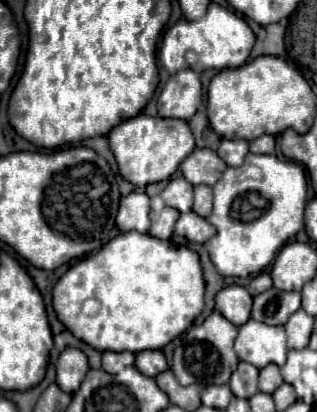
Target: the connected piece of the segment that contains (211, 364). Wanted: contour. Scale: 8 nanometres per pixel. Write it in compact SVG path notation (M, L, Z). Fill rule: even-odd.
M213 311L201 325L193 325L185 335L181 347L173 355L171 371L177 373L181 385L221 385L227 383L231 373L237 369L237 355L233 351L233 341L237 337L237 327L231 325L219 311ZM177 367L177 371L175 371Z

